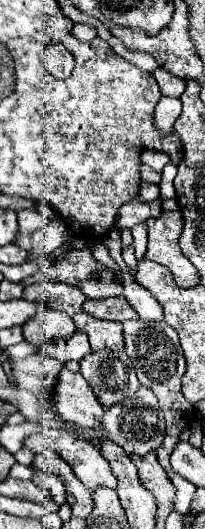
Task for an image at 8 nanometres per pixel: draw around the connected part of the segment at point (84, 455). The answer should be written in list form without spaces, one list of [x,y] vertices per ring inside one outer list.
[[[47,428],[47,430],[43,430],[41,434],[29,436],[29,438],[23,440],[23,448],[29,448],[33,454],[41,454],[43,450],[53,450],[53,452],[57,452],[65,462],[69,462],[69,466],[71,466],[71,470],[75,472],[75,476],[77,476],[89,490],[95,490],[97,486],[109,486],[109,488],[115,488],[115,486],[117,486],[117,480],[115,480],[115,476],[113,476],[113,472],[111,472],[109,462],[101,456],[101,452],[95,448],[95,444],[77,438],[77,435],[67,428],[56,430],[49,430],[49,428]]]

